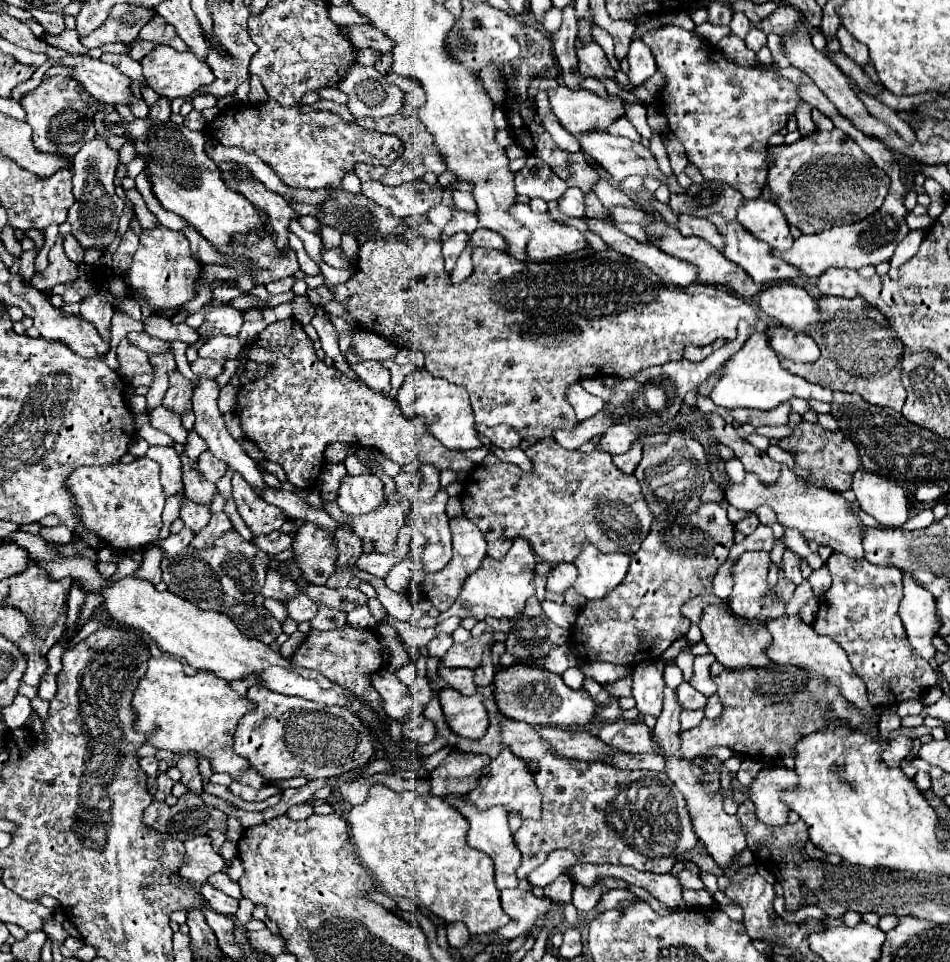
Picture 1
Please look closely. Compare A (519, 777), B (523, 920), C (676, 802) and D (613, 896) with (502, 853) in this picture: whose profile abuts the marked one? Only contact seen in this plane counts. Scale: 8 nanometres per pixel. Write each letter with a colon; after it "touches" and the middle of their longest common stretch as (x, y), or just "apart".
A: touches (488, 809)
B: touches (509, 888)
C: touches (521, 856)
D: apart

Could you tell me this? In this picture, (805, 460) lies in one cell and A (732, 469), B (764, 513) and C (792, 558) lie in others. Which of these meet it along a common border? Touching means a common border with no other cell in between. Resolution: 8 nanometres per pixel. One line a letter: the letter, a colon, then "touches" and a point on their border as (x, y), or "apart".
A: apart
B: apart
C: apart

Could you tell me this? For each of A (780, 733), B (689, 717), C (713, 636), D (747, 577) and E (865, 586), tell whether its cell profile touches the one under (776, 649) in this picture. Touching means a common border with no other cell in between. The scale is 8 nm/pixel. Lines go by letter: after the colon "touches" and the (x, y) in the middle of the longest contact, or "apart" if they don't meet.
A: touches (826, 680)
B: apart
C: touches (770, 641)
D: touches (774, 617)
E: touches (847, 659)

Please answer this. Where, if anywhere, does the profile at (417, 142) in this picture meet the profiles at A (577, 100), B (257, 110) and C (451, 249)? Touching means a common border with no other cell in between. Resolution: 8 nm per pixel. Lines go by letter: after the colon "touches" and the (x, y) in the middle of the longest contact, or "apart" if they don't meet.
A: apart
B: touches (383, 133)
C: apart

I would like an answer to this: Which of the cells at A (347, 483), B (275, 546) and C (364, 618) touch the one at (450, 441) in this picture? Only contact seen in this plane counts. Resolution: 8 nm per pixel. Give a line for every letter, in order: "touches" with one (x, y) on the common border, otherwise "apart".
A: apart
B: apart
C: apart

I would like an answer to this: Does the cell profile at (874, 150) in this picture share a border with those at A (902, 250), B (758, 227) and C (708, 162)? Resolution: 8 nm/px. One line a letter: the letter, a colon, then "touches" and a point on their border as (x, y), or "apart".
A: touches (897, 244)
B: touches (790, 247)
C: touches (798, 95)

